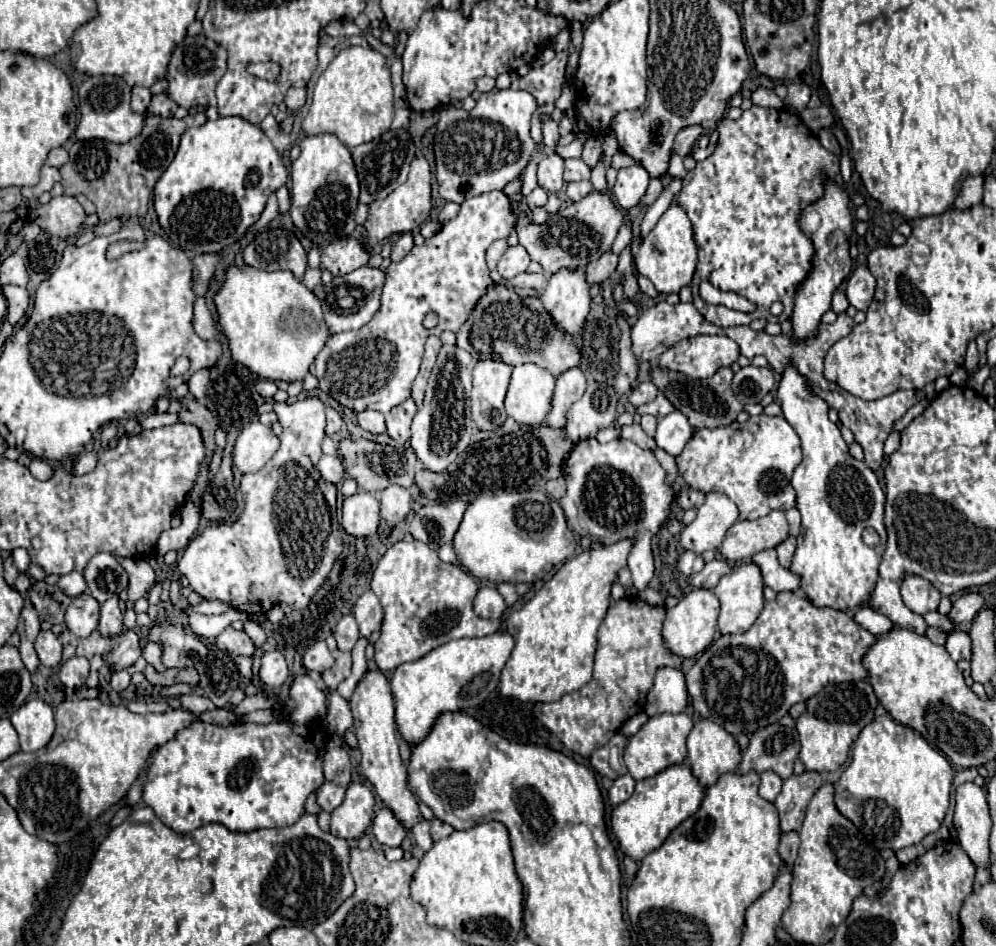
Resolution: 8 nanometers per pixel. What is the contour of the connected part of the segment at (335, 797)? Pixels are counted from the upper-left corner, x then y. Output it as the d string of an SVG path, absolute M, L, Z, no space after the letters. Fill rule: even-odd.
M324 782L318 788L318 806L324 812L332 812L334 808L338 808L344 802L344 796L346 796L346 788L334 782Z

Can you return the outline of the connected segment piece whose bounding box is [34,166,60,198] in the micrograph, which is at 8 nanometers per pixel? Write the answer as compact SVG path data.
M44 166L44 168L42 168L42 178L40 178L40 182L34 186L34 196L38 198L42 192L52 190L52 186L54 186L56 182L60 182L60 172L58 172L58 168Z

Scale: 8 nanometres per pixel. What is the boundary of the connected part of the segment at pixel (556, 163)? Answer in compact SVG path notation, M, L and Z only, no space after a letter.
M558 154L544 156L538 164L538 186L546 192L560 192L564 186L562 180L564 172L564 160Z

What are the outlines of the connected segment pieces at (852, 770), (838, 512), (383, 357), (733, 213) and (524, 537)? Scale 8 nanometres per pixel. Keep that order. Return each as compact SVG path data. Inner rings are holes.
M888 714L874 718L858 736L852 748L852 762L842 772L836 782L836 808L852 820L852 824L876 846L900 850L912 844L920 844L924 836L936 832L950 806L950 788L952 788L952 766L938 750L934 750L920 732L914 728L894 722Z
M786 368L778 386L778 400L782 404L784 418L794 428L794 432L802 440L802 462L796 466L792 476L792 486L796 490L796 508L802 514L802 530L798 534L796 554L792 558L790 572L800 576L800 590L816 608L834 608L840 612L850 612L866 606L870 602L872 590L878 578L878 564L886 546L886 530L884 530L884 490L876 474L864 464L854 460L848 454L848 444L844 442L840 428L828 420L828 404L814 396L810 388L804 384L804 378L796 368ZM866 528L874 528L880 534L880 544L870 548L862 540L862 532Z
M486 192L464 200L458 216L446 222L438 234L426 238L422 246L414 246L404 260L392 262L386 270L380 310L374 318L360 330L328 338L310 366L310 374L318 378L320 390L354 412L388 412L408 400L426 340L432 334L440 336L444 330L456 334L478 300L494 286L484 254L494 240L508 238L514 222L508 196L504 192ZM428 312L440 316L440 326L434 330L422 326Z
M752 106L750 110L744 110L738 120L722 118L716 130L720 132L720 140L714 154L698 162L696 168L686 174L686 178L682 180L682 190L678 194L678 202L686 210L692 222L694 242L698 246L698 266L692 280L694 306L708 322L724 328L750 324L752 320L758 318L782 324L784 320L790 320L796 290L810 274L814 262L814 244L800 230L798 224L800 214L806 206L814 204L824 196L826 182L834 182L836 186L844 188L844 180L840 176L840 164L806 164L806 140L810 130L788 108L768 110ZM702 280L708 280L712 286L720 290L746 296L750 302L756 304L756 310L752 314L744 314L730 310L726 306L706 304L698 296L698 286ZM776 300L784 304L784 312L774 318L770 314L770 304Z
M497 490L492 496L480 494L466 510L462 524L454 536L454 550L460 558L460 564L478 580L482 582L538 582L554 568L562 566L568 558L572 558L576 548L574 534L566 526L564 512L560 504L546 496L540 490L525 490L522 492L508 492Z

